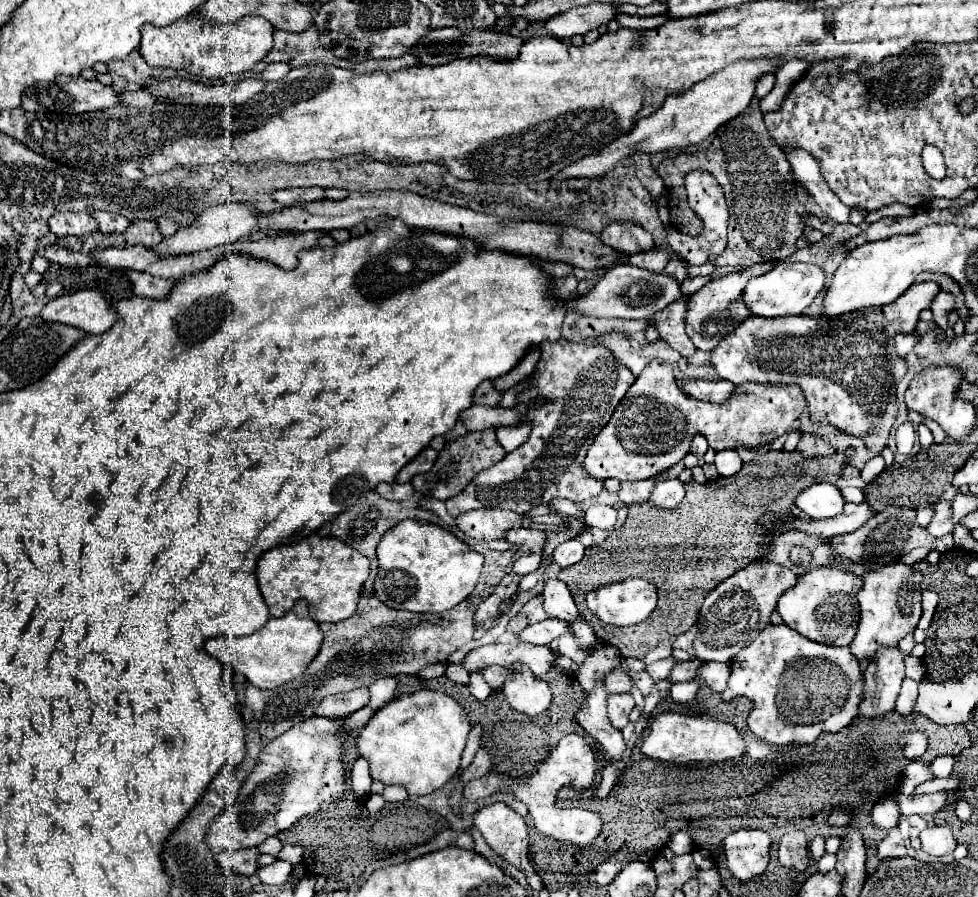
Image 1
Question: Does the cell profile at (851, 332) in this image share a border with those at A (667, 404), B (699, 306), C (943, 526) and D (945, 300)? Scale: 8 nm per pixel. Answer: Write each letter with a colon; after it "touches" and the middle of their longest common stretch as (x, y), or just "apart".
A: touches (780, 383)
B: touches (730, 332)
C: apart
D: touches (934, 298)

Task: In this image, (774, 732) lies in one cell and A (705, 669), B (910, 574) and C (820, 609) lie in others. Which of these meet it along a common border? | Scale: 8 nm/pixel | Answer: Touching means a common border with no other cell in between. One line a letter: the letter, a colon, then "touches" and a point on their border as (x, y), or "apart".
A: touches (727, 678)
B: touches (852, 654)
C: touches (812, 639)

